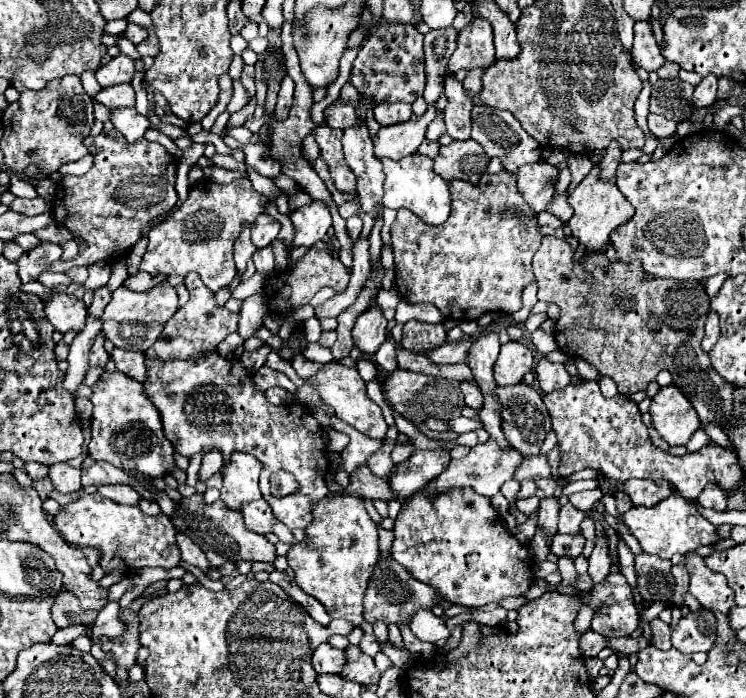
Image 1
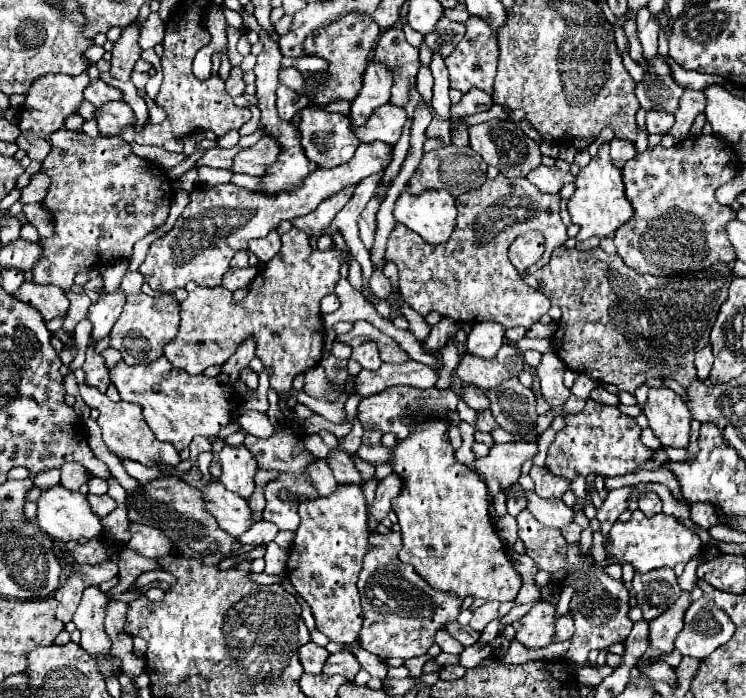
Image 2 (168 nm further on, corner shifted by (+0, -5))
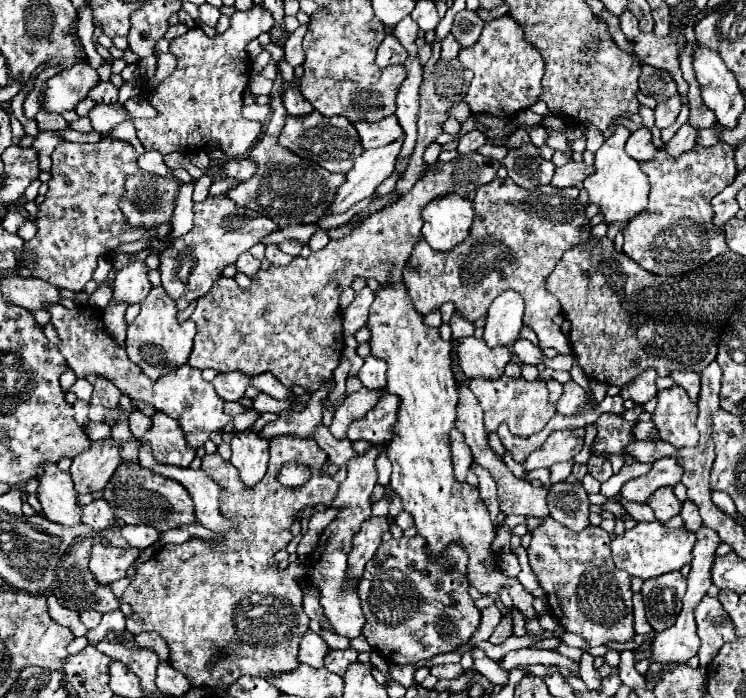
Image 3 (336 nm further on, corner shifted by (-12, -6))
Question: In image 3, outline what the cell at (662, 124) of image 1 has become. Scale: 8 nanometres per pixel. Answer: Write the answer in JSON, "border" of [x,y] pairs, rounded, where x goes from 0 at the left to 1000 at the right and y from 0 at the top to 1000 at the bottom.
{"border":[[[901,139],[901,142],[890,145],[890,148],[882,148],[879,156],[877,156],[877,165],[879,165],[879,182],[882,182],[882,185],[890,185],[890,182],[903,179],[906,170],[909,170],[912,153],[914,153],[912,139]]]}

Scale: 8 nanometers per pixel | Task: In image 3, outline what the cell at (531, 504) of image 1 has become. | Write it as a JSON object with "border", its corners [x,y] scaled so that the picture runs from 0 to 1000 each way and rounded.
{"border":[[[732,741],[727,752],[713,761],[708,801],[724,841],[735,852],[740,881],[761,907],[777,910],[788,927],[812,924],[818,918],[842,921],[850,915],[845,824],[820,807],[818,766],[810,758],[791,752],[769,764],[745,744]]]}

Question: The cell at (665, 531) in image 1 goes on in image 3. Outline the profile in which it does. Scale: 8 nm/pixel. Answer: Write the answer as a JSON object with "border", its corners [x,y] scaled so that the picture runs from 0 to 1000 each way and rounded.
{"border":[[[882,746],[855,749],[853,755],[836,761],[836,766],[826,766],[820,772],[820,801],[828,815],[842,818],[858,830],[882,827],[898,818],[912,818],[917,809],[928,804],[928,784],[933,778],[933,766],[922,758],[898,758]]]}

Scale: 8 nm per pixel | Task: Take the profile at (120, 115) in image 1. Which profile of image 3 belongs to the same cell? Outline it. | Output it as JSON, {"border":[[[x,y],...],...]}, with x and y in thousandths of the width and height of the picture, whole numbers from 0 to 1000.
{"border":[[[150,148],[150,150],[129,150],[121,162],[118,162],[123,182],[134,191],[145,191],[147,185],[153,185],[155,179],[161,179],[164,173],[174,170],[172,159],[166,150],[161,148]]]}

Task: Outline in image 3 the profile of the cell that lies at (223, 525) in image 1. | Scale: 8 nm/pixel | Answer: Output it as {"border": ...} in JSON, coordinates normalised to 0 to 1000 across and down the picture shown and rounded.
{"border":[[[161,666],[155,672],[155,678],[150,681],[150,686],[145,689],[142,701],[139,701],[139,715],[145,715],[153,729],[164,732],[172,729],[174,732],[174,749],[196,749],[204,752],[206,758],[212,758],[214,764],[241,755],[241,752],[252,752],[252,749],[263,749],[263,738],[260,738],[260,721],[252,703],[247,703],[247,698],[233,689],[233,686],[223,686],[217,681],[209,681],[188,666]]]}

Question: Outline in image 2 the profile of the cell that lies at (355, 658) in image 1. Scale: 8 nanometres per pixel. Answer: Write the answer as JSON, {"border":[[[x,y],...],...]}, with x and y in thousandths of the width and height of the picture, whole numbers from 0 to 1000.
{"border":[[[456,931],[450,937],[442,937],[440,940],[440,948],[434,951],[434,966],[437,968],[448,968],[448,966],[458,966],[464,974],[475,974],[475,968],[480,966],[483,960],[483,951],[480,946],[464,934],[464,931]]]}

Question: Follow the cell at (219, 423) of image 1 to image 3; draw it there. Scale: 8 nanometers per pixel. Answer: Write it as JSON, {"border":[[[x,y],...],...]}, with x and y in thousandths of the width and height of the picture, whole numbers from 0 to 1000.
{"border":[[[70,437],[62,446],[70,451],[67,460],[72,463],[75,477],[83,486],[78,500],[88,511],[91,526],[105,540],[115,540],[121,534],[137,537],[145,546],[155,549],[155,554],[174,572],[196,574],[196,577],[206,580],[209,586],[225,592],[231,600],[236,600],[241,606],[241,615],[247,620],[252,640],[260,640],[260,643],[271,640],[279,632],[282,620],[311,606],[311,597],[300,592],[300,572],[295,572],[295,566],[290,566],[290,557],[284,549],[271,543],[268,529],[244,523],[244,526],[233,529],[231,534],[217,537],[214,543],[204,546],[201,540],[196,540],[190,534],[190,529],[182,520],[177,520],[172,514],[166,494],[155,494],[155,489],[145,480],[145,471],[137,463],[134,443],[121,440],[121,437],[107,437],[94,446],[86,437]]]}

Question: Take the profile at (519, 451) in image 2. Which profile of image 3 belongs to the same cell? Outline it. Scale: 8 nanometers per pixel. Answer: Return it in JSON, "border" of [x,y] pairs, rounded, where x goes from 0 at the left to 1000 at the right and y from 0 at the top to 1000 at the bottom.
{"border":[[[761,615],[743,617],[743,620],[737,620],[737,626],[732,629],[732,635],[724,643],[713,646],[700,660],[700,669],[705,678],[710,678],[721,669],[740,669],[743,663],[751,663],[751,660],[767,660],[769,652],[780,640],[783,640],[783,632],[767,626]]]}

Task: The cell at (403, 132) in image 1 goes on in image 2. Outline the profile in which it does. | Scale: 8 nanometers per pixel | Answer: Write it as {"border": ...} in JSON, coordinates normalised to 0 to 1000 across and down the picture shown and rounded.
{"border":[[[501,203],[501,206],[483,206],[475,226],[464,235],[456,235],[450,241],[426,241],[424,246],[418,246],[413,255],[408,255],[405,269],[397,269],[394,275],[375,275],[367,284],[346,278],[346,275],[335,275],[330,269],[319,269],[314,264],[292,264],[292,266],[276,266],[268,264],[263,272],[255,275],[255,292],[247,298],[247,307],[236,315],[236,324],[214,344],[204,347],[196,372],[188,378],[185,390],[193,395],[193,401],[201,407],[204,415],[212,418],[233,418],[236,413],[247,413],[252,404],[263,404],[268,410],[295,410],[300,390],[308,384],[308,372],[319,358],[330,358],[332,347],[340,341],[354,341],[359,332],[370,330],[373,321],[378,315],[394,315],[399,309],[416,307],[434,284],[450,278],[453,272],[480,264],[485,255],[493,255],[496,249],[504,249],[509,244],[515,244],[515,238],[523,232],[525,223],[525,209],[515,206],[515,203]]]}

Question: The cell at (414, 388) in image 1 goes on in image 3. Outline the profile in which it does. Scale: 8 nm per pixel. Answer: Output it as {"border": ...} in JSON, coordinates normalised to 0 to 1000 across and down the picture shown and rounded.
{"border":[[[515,563],[515,572],[509,572],[509,577],[504,577],[504,583],[493,589],[493,595],[488,595],[488,600],[477,600],[466,612],[464,626],[469,632],[488,629],[501,638],[520,635],[531,623],[528,609],[534,600],[534,586],[536,586],[536,569]]]}

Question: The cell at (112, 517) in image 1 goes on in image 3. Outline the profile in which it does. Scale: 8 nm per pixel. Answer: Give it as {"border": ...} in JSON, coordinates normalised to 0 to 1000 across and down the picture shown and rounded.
{"border":[[[75,666],[59,669],[59,681],[51,681],[51,715],[59,738],[86,755],[110,749],[110,723],[105,723],[105,703],[94,686],[94,678],[83,678]]]}

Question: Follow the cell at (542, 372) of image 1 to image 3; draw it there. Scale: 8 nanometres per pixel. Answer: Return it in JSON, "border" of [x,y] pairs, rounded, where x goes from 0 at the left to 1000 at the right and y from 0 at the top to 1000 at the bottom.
{"border":[[[761,546],[761,549],[756,549],[756,563],[748,574],[748,592],[769,595],[783,574],[786,574],[786,560],[777,552],[772,552],[769,546]]]}

